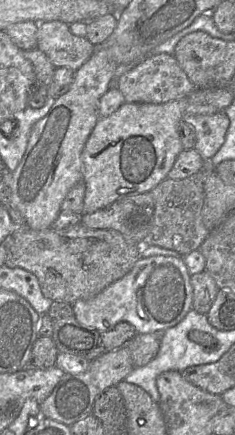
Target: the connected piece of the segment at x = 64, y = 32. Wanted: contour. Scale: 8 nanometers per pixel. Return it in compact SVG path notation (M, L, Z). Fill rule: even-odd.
M46 21L38 24L36 49L42 51L55 68L66 67L76 72L92 56L96 46L86 37L73 35L67 23Z

